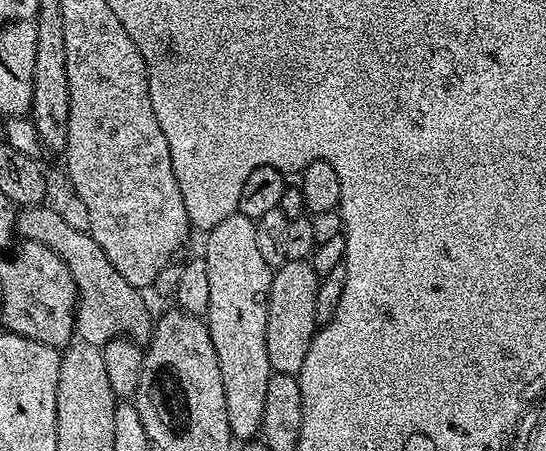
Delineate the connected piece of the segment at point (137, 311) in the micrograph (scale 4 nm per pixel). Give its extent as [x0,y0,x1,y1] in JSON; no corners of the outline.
[17,205,153,349]

